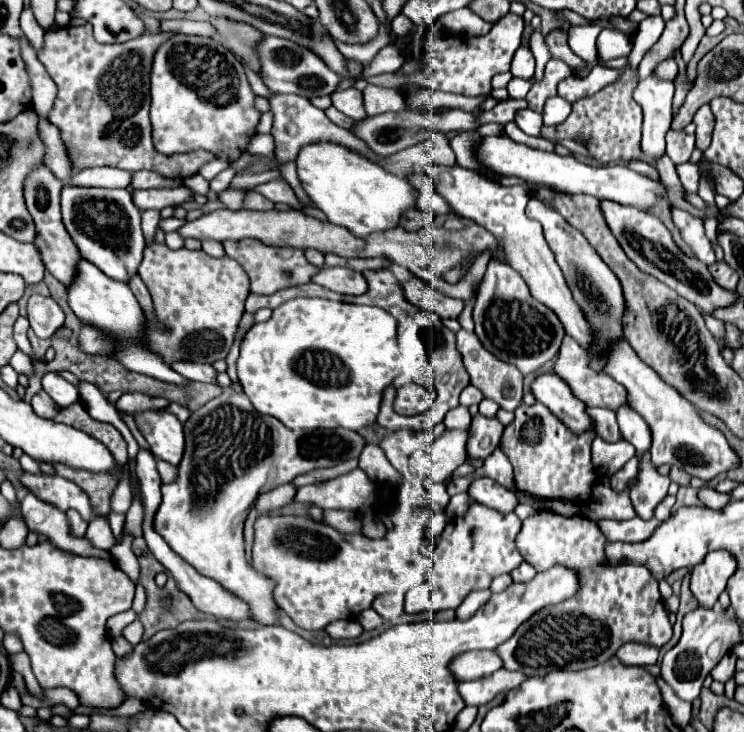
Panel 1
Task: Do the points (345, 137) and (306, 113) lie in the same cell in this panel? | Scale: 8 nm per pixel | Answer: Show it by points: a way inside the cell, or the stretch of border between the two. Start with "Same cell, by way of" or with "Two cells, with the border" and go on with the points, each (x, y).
Same cell, by way of (321, 128)

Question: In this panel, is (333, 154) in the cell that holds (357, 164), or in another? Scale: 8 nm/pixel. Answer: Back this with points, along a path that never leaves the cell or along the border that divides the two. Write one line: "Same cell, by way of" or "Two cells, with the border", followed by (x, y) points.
Same cell, by way of (354, 160)

